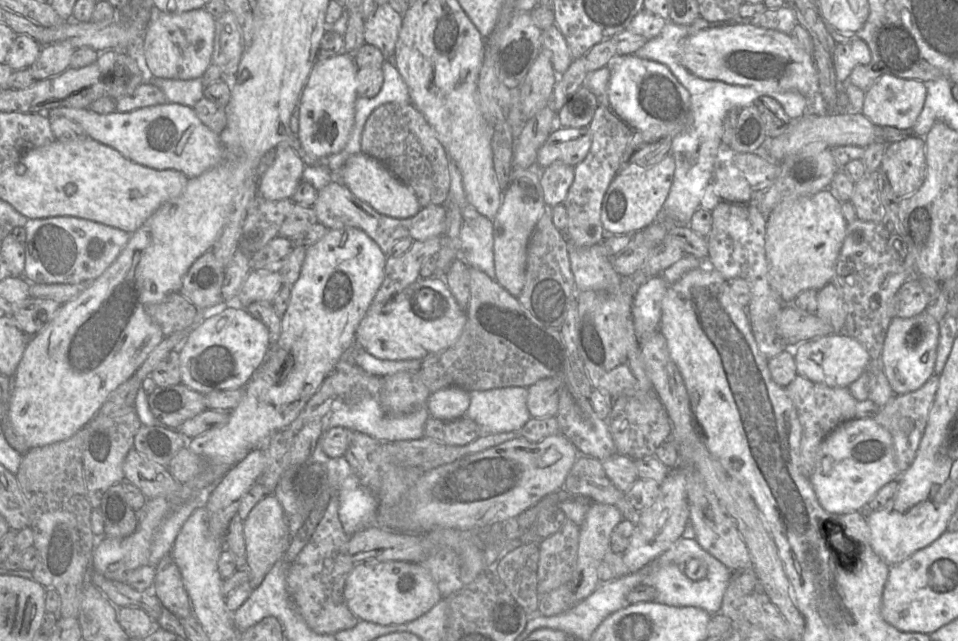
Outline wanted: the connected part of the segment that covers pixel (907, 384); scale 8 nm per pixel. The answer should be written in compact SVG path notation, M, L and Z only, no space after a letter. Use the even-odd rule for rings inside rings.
M923 312L910 318L893 317L888 327L881 361L884 373L896 395L921 388L934 374L939 341L939 322Z

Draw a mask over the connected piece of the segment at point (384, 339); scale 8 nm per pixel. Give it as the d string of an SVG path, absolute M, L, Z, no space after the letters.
M443 277L419 278L383 306L368 309L356 329L355 343L379 359L423 360L453 345L466 320L466 310L457 304Z

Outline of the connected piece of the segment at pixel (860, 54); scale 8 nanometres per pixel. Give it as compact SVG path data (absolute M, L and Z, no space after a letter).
M862 40L837 43L832 51L836 79L839 84L848 81L855 66L867 64L871 59L870 50Z

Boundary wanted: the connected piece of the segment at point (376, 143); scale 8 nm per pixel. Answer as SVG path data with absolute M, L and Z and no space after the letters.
M386 103L368 117L361 135L361 152L383 163L415 194L420 207L442 205L449 192L448 155L425 117L410 103Z

